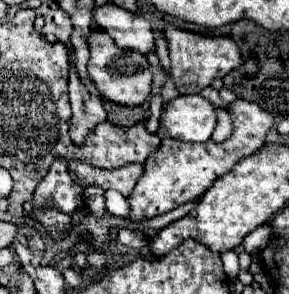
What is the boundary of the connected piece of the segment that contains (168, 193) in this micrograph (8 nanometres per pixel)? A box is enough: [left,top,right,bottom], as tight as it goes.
[127,99,273,219]

